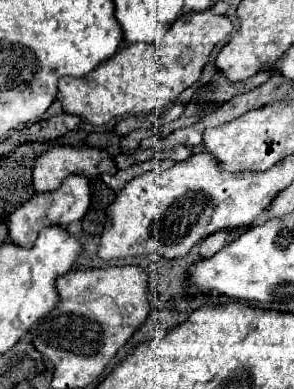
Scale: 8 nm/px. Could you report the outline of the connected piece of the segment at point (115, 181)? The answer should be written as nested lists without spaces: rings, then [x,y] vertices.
[[[139,162],[139,164],[125,168],[125,170],[119,170],[117,174],[103,174],[101,178],[107,186],[111,186],[115,192],[119,192],[131,178],[135,178],[135,176],[139,176],[139,174],[151,170],[151,168],[153,168],[153,162]]]

